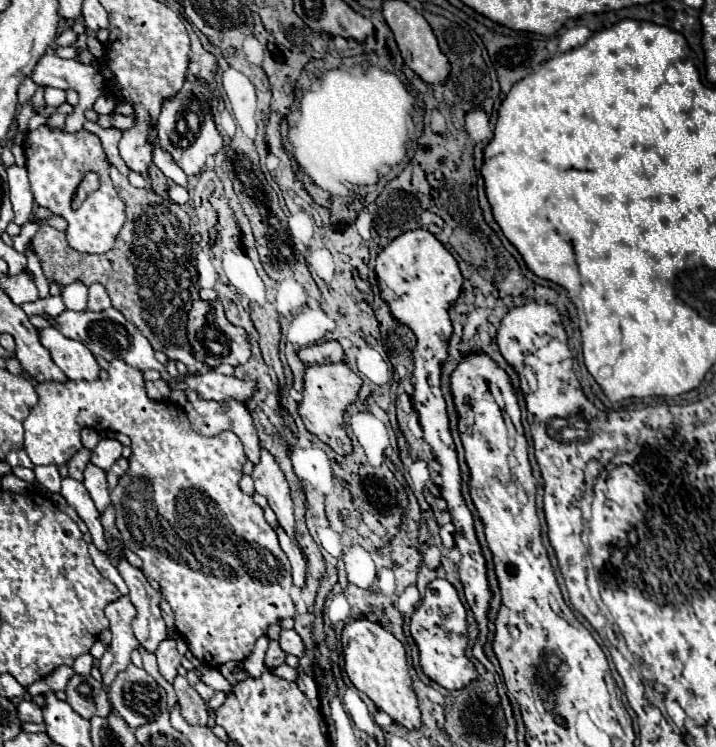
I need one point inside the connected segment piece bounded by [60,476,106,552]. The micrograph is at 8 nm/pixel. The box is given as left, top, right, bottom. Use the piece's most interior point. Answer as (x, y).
(74, 493)

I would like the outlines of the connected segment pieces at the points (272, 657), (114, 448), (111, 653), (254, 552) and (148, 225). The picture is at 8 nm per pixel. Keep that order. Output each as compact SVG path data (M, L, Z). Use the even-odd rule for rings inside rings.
M270 640L270 646L268 646L266 658L264 658L266 668L268 668L268 670L272 670L272 668L282 666L282 664L284 664L284 658L286 658L286 654L284 654L284 652L282 652L282 648L278 646L278 642L276 642L276 640Z
M104 438L98 442L98 446L92 450L90 454L90 464L102 468L102 470L110 470L110 466L120 458L122 452L122 444L110 438Z
M120 596L118 600L110 602L104 608L104 614L110 622L112 642L108 652L100 658L100 672L102 682L108 686L114 676L130 664L132 650L138 648L138 640L132 632L132 620L134 620L134 604L130 604L128 596Z
M122 360L110 362L108 380L52 380L38 384L36 392L38 404L24 420L24 450L34 466L66 464L82 448L82 428L120 432L130 438L130 466L110 494L112 506L116 508L116 528L122 534L122 542L144 562L144 576L160 584L162 594L176 616L180 636L200 662L216 668L230 660L244 660L270 624L294 616L288 558L278 544L274 528L264 520L262 508L252 496L238 488L242 466L246 462L238 436L220 432L208 438L194 432L186 420L184 408L174 402L150 400L144 390L142 372Z
M112 168L110 178L122 198L122 202L126 204L126 222L120 230L120 234L116 236L116 244L110 252L106 254L82 254L82 252L74 252L68 244L66 244L66 236L64 232L58 232L56 228L44 224L36 236L32 238L32 244L36 248L36 254L40 256L40 266L44 276L48 278L48 282L56 282L62 290L66 286L70 286L72 282L82 282L84 286L92 286L92 284L102 284L112 300L112 306L124 314L124 318L128 322L132 322L152 344L154 350L164 352L168 358L172 360L180 360L188 366L190 374L200 374L202 370L206 370L208 366L198 364L192 356L190 356L190 344L186 340L186 314L192 306L192 302L198 298L198 272L194 266L194 256L196 256L196 242L192 238L190 232L190 222L188 222L188 214L172 200L158 196L154 190L146 190L146 188L134 188L130 186L128 178L122 176L116 168Z

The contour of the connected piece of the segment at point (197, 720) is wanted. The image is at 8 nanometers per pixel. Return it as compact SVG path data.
M176 676L174 690L178 696L178 706L180 706L182 718L192 726L206 726L206 722L208 722L206 702L200 698L196 688L192 688L184 676Z

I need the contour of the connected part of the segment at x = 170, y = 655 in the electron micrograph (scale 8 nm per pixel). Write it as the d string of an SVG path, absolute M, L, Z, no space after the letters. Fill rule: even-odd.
M166 638L160 646L158 646L158 652L156 652L156 658L158 658L158 666L160 666L160 672L162 676L172 682L174 676L176 676L176 668L180 666L180 660L182 656L178 654L176 650L176 642Z

